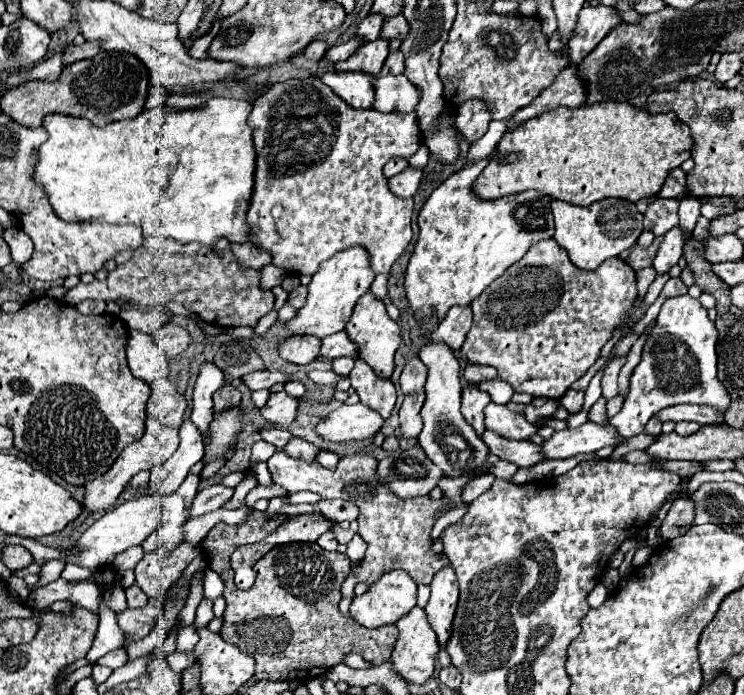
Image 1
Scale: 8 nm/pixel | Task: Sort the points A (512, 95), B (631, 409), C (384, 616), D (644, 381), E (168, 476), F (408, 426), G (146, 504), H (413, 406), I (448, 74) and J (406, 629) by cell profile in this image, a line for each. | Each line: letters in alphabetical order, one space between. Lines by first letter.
A I
B D
C
E
F H
G
J

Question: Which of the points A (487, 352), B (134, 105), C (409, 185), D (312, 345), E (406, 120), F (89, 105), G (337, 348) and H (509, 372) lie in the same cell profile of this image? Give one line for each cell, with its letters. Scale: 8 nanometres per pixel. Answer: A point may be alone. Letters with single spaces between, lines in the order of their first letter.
A H
B F
C
D
E
G

